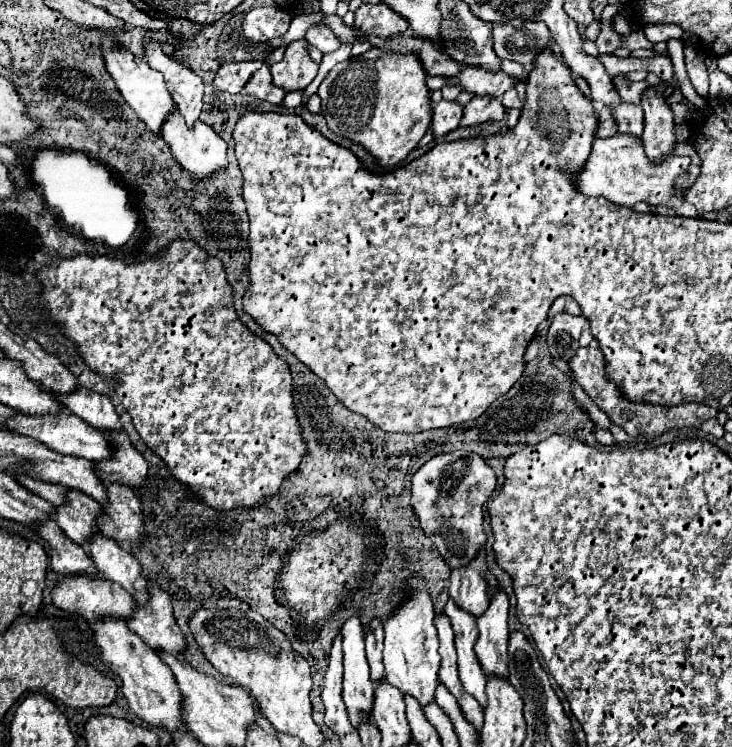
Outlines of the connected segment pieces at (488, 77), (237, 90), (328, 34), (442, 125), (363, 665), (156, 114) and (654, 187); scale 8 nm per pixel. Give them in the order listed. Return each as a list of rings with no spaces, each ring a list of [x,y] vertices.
[[[463,67],[463,71],[453,77],[449,83],[461,83],[467,91],[473,91],[475,95],[493,95],[501,97],[507,89],[517,87],[519,79],[507,75],[505,71],[485,71],[485,69],[471,69]]]
[[[261,60],[223,63],[214,78],[213,86],[222,92],[240,94],[252,74],[263,64]]]
[[[309,29],[307,35],[305,35],[305,39],[313,47],[317,47],[323,55],[325,53],[333,53],[333,51],[337,51],[341,47],[339,37],[335,37],[335,33],[331,29]]]
[[[443,99],[437,105],[433,105],[431,127],[433,127],[435,137],[441,137],[441,135],[453,131],[461,119],[463,119],[463,107],[457,101]]]
[[[359,615],[349,617],[343,627],[343,701],[351,723],[359,725],[359,715],[371,711],[371,699],[375,693],[375,683],[369,677],[369,665],[365,659],[365,631]]]
[[[107,35],[103,37],[101,41],[103,45],[103,51],[105,51],[105,65],[107,65],[107,71],[109,75],[115,79],[123,99],[129,103],[129,107],[135,111],[135,115],[151,129],[151,133],[155,135],[161,135],[161,127],[163,123],[175,113],[177,105],[171,97],[171,93],[167,91],[165,87],[165,81],[163,81],[163,75],[159,75],[159,71],[153,71],[145,59],[139,59],[135,55],[131,55],[127,49],[119,47],[113,43],[113,37]]]
[[[615,135],[607,139],[597,139],[591,151],[591,159],[587,161],[585,171],[577,179],[579,191],[589,197],[605,197],[611,203],[623,207],[635,207],[637,203],[647,205],[667,205],[677,209],[685,203],[687,189],[677,189],[675,179],[685,175],[691,165],[689,157],[679,155],[665,155],[661,161],[651,163],[645,155],[641,137],[633,135]]]

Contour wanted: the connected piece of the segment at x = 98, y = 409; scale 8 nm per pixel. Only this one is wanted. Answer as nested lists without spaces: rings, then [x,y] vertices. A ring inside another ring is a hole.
[[[79,387],[71,395],[59,395],[59,401],[77,417],[87,421],[91,427],[103,431],[103,433],[117,433],[123,431],[121,419],[115,411],[113,401],[107,395],[89,391]]]

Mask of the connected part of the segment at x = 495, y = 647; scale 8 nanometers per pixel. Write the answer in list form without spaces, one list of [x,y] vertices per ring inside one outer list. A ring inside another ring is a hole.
[[[497,587],[487,611],[477,619],[479,639],[475,643],[475,653],[485,675],[507,677],[507,611],[509,597]]]

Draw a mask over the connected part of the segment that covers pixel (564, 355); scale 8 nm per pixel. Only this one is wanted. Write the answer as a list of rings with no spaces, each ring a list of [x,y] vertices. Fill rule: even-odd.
[[[567,311],[557,313],[547,331],[547,345],[555,359],[571,361],[579,349],[579,337],[587,319],[583,315],[571,315]]]

